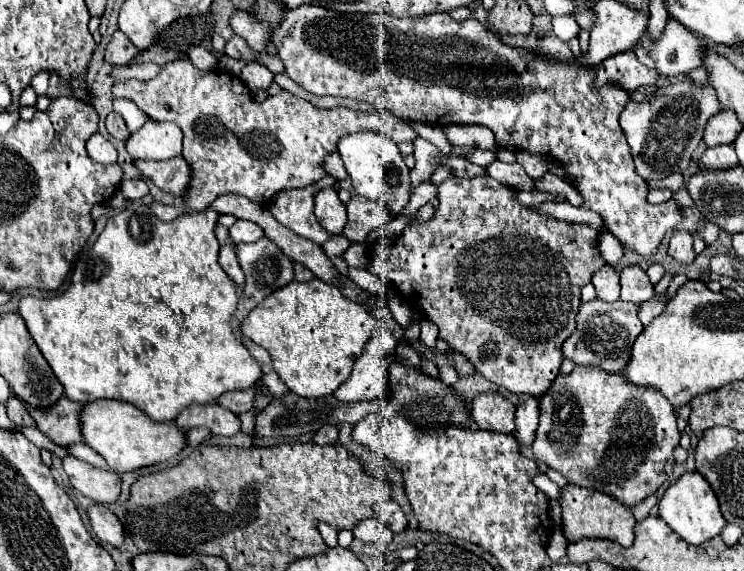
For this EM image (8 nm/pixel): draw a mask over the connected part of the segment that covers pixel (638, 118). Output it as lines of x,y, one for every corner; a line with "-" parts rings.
676,82
658,88
644,102
630,100
620,114
620,128
628,140
636,172
644,180
650,180
688,170
692,152
702,142
704,126
718,110
720,106
712,86
696,86
694,82

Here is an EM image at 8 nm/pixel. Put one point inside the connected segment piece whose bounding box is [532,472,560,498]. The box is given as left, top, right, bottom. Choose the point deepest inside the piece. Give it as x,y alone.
541,481

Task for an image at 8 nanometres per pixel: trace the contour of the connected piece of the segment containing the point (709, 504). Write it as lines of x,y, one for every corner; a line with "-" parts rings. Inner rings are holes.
698,472
682,474
672,486
668,486
664,496
660,498
658,508
660,508
658,510
660,518
664,522
668,522
670,528
682,540
686,540
688,544
694,544
694,546
700,546
702,542
718,536
722,532
722,528
726,526
726,520
724,520
724,516
720,512
720,504
716,500
716,494
712,492
712,486

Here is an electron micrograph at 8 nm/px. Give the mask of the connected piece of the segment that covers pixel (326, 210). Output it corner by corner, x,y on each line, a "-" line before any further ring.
324,188
314,198
314,214
320,226
330,234
342,234
346,226
346,206
338,200
332,188

